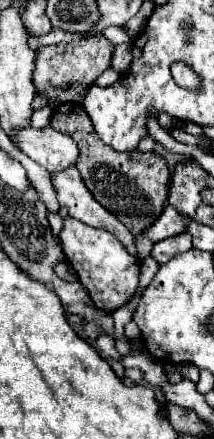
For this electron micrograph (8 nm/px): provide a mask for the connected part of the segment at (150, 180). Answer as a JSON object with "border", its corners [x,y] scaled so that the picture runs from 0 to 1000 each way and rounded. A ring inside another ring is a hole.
{"border":[[[280,237],[252,246],[234,269],[234,287],[290,305],[318,305],[355,319],[374,360],[355,364],[355,383],[383,396],[383,410],[421,442],[467,460],[505,483],[523,483],[561,506],[645,538],[673,519],[692,519],[766,478],[766,456],[785,451],[785,378],[776,369],[720,346],[542,346],[533,337],[495,333],[374,237]]]}

